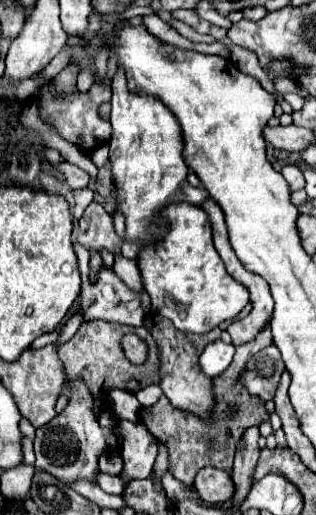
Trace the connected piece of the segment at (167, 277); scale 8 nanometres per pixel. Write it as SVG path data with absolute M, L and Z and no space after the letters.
M169 203L161 209L161 217L167 219L167 231L157 243L141 247L137 253L143 289L151 297L153 311L171 319L185 333L209 333L219 323L237 317L249 303L249 291L227 275L213 247L207 213L191 203Z

